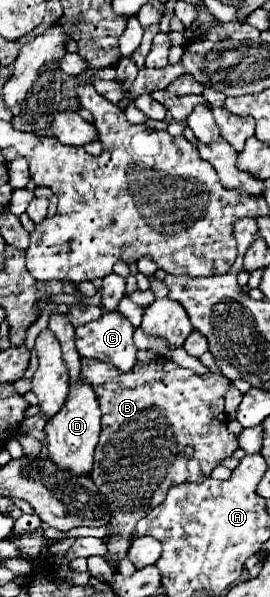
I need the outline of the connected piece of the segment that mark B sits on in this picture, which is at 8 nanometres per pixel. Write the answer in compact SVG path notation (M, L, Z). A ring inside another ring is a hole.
M161 357L147 363L137 361L129 373L119 373L115 367L95 359L81 359L81 377L93 387L103 413L101 437L89 477L111 503L111 519L105 525L109 531L105 537L107 555L103 557L113 567L113 563L127 557L137 521L163 503L171 487L199 481L199 475L209 477L219 461L231 457L237 449L237 437L219 419L231 381L211 371L195 375ZM185 445L195 449L191 459L183 455Z

